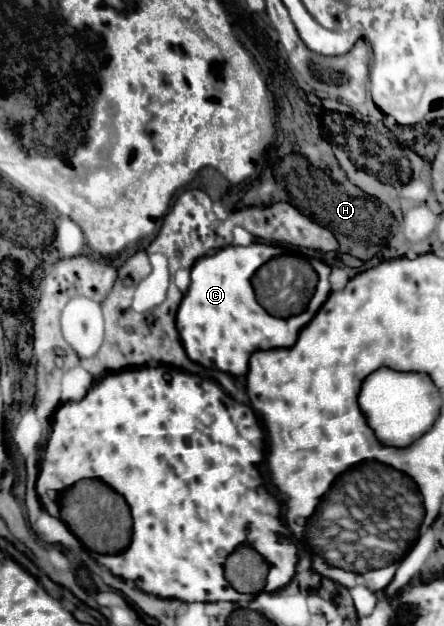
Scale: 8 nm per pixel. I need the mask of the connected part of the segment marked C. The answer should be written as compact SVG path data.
M254 242L250 246L228 246L228 248L222 248L222 250L216 250L212 254L206 254L202 256L190 270L190 288L188 292L184 294L182 298L182 304L178 308L178 314L176 314L176 326L178 326L178 332L180 332L180 338L182 338L182 346L188 354L190 360L202 364L204 368L216 368L216 370L222 370L226 374L232 374L232 376L244 376L248 372L248 358L252 352L256 350L270 350L270 348L290 348L294 346L294 342L298 340L298 334L300 330L314 318L314 314L318 312L318 308L326 302L328 294L331 292L330 280L328 276L331 273L331 267L328 264L324 264L323 261L313 258L313 268L318 274L318 284L316 286L314 296L312 300L308 302L308 308L306 312L298 314L298 316L292 316L288 320L284 318L274 318L270 316L254 298L254 290L252 290L252 284L250 284L250 278L252 274L264 264L268 262L270 258L274 256L280 256L284 250L280 246L274 246L274 244L264 244L264 242Z

